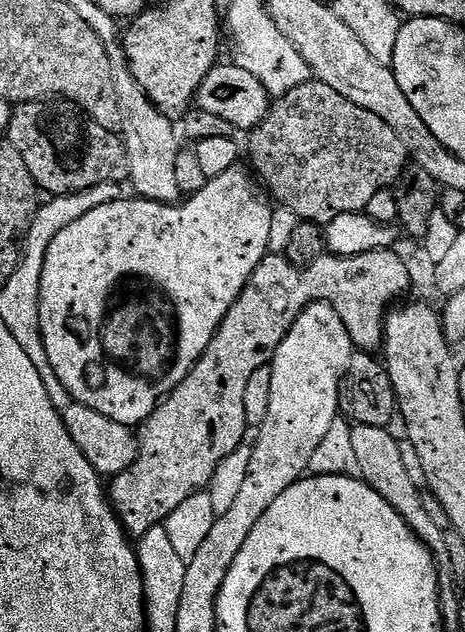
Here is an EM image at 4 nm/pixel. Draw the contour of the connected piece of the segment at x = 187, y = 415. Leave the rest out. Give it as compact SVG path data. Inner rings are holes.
M380 248L358 256L335 256L326 254L311 266L297 268L281 254L267 254L251 274L249 285L241 291L239 298L227 310L211 346L201 355L201 360L183 378L171 395L165 397L153 413L139 425L137 437L137 457L127 470L112 477L107 496L117 513L126 533L140 538L153 528L164 525L169 515L197 493L204 493L209 487L219 462L231 454L239 445L246 443L245 431L250 427L247 422L245 399L255 370L266 367L276 354L283 338L295 326L299 314L309 305L328 302L343 318L347 334L351 334L354 349L370 354L376 353L385 342L385 318L394 307L396 296L401 296L413 284L409 268L397 250Z

